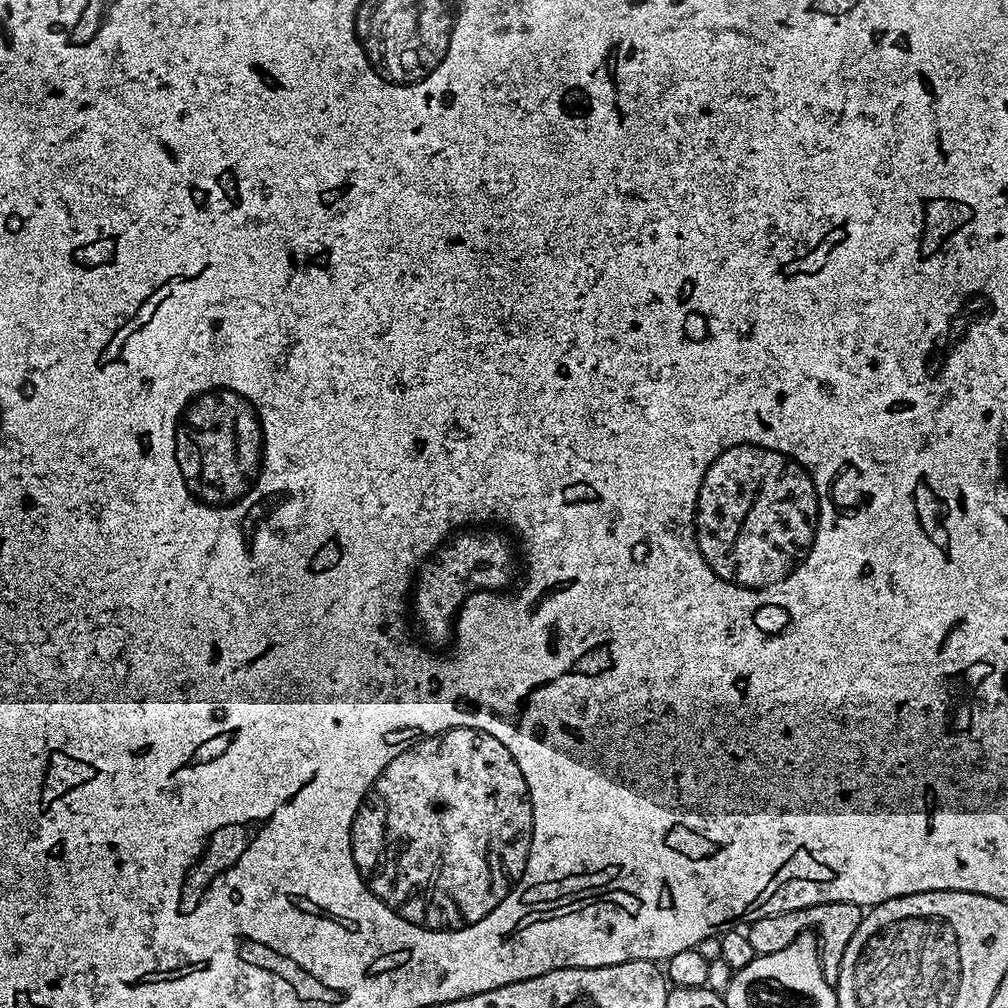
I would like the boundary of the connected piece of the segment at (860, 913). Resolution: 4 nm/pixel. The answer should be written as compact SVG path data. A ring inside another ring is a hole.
M830 902L758 918L747 925L746 931L750 938L750 946L754 946L756 954L765 956L766 954L775 954L776 951L790 946L790 942L794 942L794 938L801 932L811 930L818 941L820 965L824 976L835 982L842 970L842 954L846 954L846 946L850 946L850 938L854 938L854 930L858 930L858 926L864 920L864 914L865 909L861 905L850 902Z

